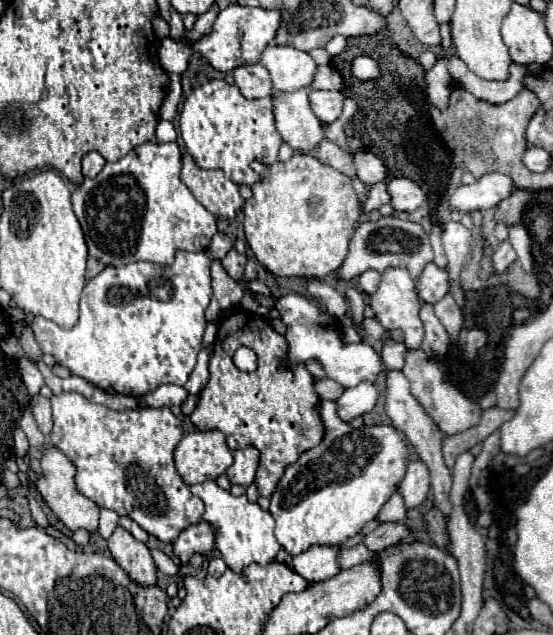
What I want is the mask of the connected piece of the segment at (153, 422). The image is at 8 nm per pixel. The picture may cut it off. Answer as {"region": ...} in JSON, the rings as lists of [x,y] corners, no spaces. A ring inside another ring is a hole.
{"region":[[[68,391],[52,395],[54,427],[50,433],[52,445],[60,447],[76,465],[76,487],[82,495],[92,499],[98,507],[116,511],[134,519],[146,533],[158,537],[164,543],[174,543],[176,537],[190,525],[200,523],[204,513],[204,503],[200,497],[192,495],[190,487],[182,481],[174,467],[174,449],[182,439],[182,423],[174,417],[168,407],[138,407],[126,411],[112,411],[104,405],[88,401],[84,395]]]}

